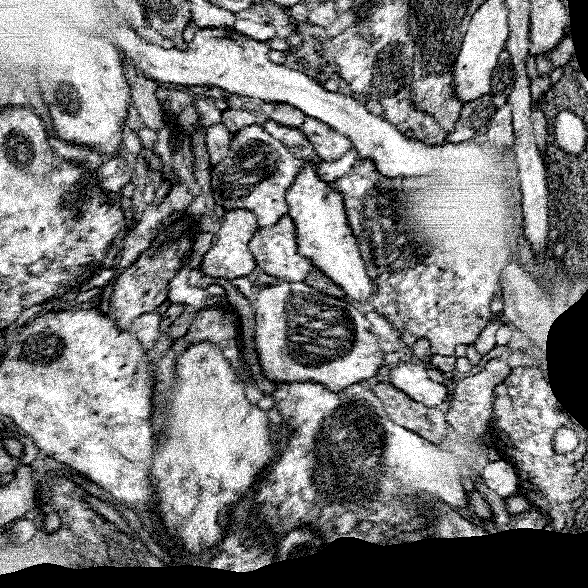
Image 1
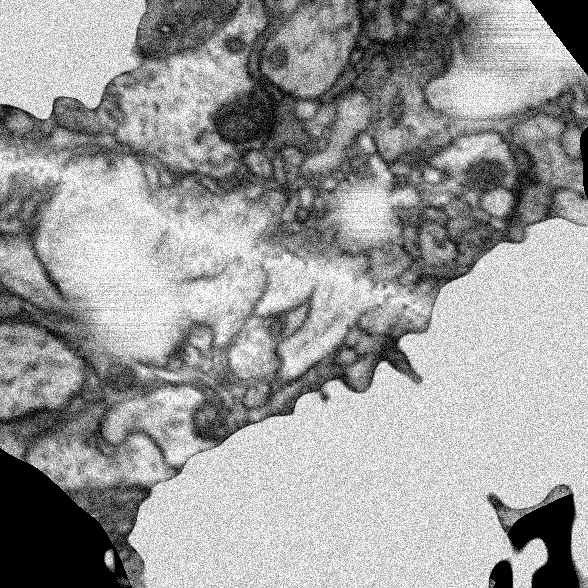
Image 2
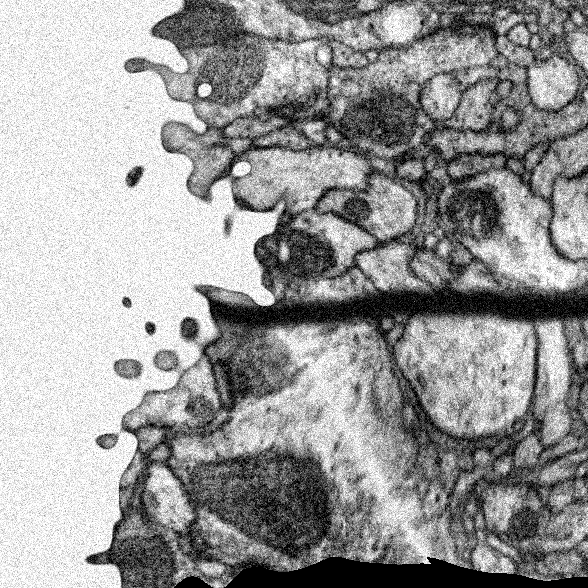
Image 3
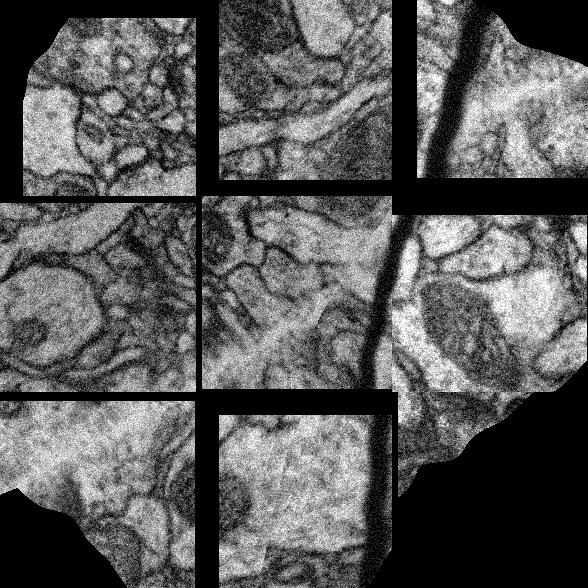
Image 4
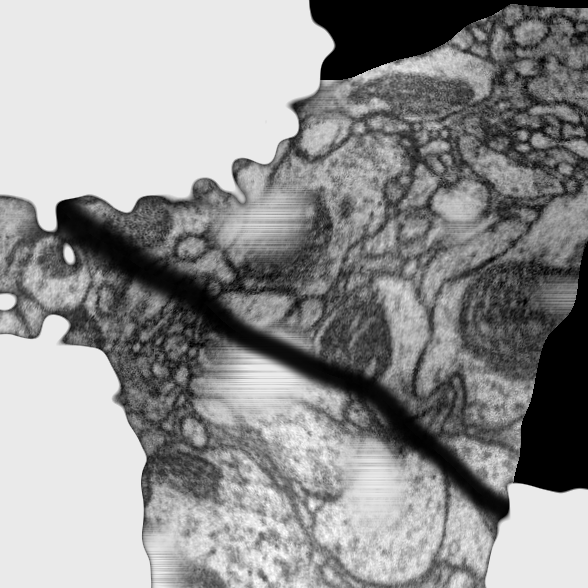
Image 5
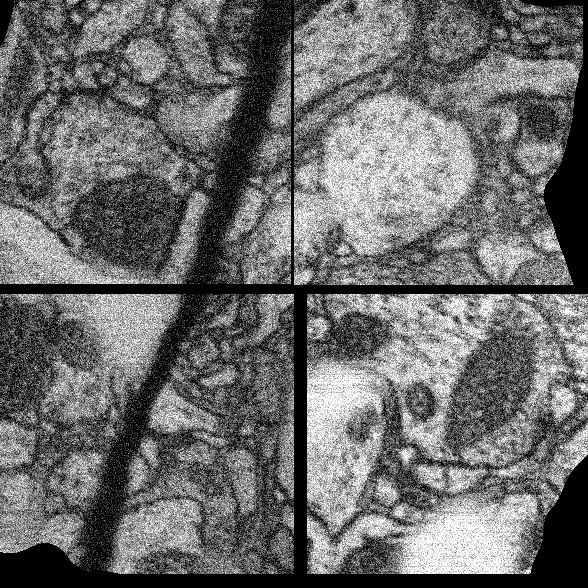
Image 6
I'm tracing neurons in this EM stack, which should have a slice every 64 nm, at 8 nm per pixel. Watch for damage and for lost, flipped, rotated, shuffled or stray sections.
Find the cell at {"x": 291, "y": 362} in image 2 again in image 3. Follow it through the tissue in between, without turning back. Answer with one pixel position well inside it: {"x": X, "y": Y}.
{"x": 291, "y": 179}

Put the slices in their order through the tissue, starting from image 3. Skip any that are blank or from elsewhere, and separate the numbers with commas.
3, 2, 5, 6, 1, 4

